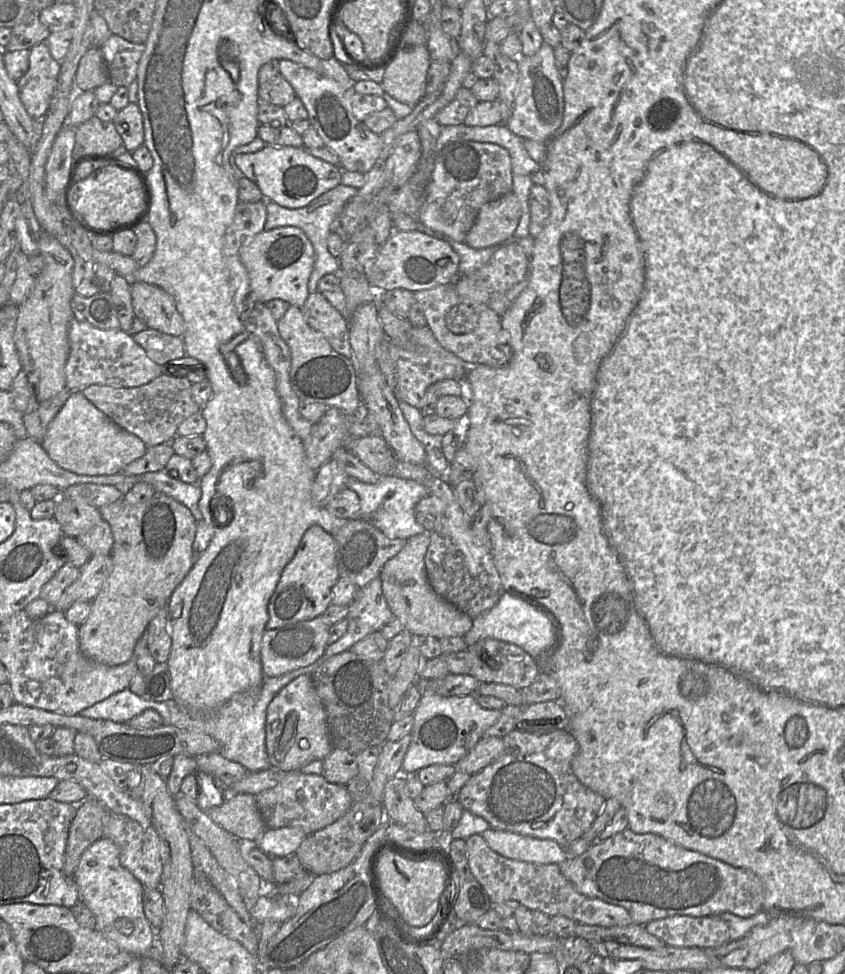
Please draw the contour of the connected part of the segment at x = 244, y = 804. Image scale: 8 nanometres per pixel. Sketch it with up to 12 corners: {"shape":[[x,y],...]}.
{"shape":[[230,793],[206,812],[237,838],[267,829],[256,798]]}

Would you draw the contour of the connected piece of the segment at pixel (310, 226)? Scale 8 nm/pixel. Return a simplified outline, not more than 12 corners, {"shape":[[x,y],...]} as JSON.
{"shape":[[339,184],[299,209],[266,200],[263,231],[301,229],[314,250],[308,292],[338,274],[331,224],[358,189]]}

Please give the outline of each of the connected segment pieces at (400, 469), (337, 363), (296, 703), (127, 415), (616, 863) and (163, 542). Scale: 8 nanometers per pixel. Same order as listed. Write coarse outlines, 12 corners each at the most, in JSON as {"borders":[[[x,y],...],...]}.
{"borders":[[[426,465],[393,475],[445,504],[430,532],[428,581],[471,619],[504,592],[453,487]],[[290,305],[277,322],[301,402],[354,415],[352,360]],[[303,674],[269,703],[270,768],[299,771],[333,750],[326,711]],[[162,373],[81,393],[147,447],[200,412],[192,383]],[[627,828],[558,866],[642,926],[763,910],[755,873]],[[156,492],[98,509],[112,570],[80,651],[126,663],[195,563],[197,521]]]}

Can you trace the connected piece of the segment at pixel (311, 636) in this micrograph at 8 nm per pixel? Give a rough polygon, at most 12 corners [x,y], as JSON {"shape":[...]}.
{"shape":[[317,616],[266,629],[263,674],[277,677],[317,661],[330,627]]}

